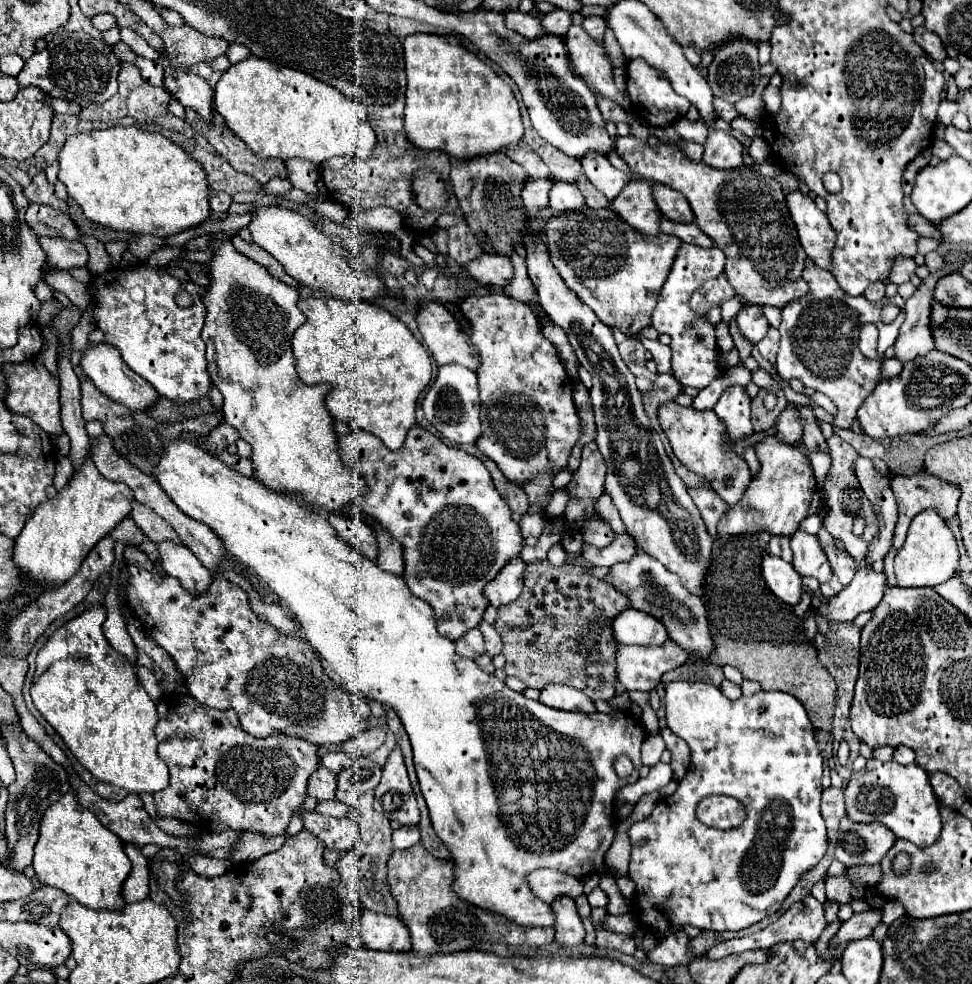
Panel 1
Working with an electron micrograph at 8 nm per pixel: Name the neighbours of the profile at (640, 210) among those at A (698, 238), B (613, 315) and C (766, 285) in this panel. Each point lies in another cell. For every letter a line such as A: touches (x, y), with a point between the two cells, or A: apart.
A: touches (658, 223)
B: touches (631, 227)
C: touches (643, 178)

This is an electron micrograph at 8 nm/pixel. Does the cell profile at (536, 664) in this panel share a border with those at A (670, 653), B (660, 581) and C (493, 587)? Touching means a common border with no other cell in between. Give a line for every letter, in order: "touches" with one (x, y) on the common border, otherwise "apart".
A: touches (616, 663)
B: touches (617, 590)
C: touches (521, 589)

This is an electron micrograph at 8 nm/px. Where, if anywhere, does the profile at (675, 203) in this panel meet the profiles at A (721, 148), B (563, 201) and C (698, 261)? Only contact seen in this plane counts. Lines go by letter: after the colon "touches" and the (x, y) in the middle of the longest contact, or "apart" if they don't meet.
A: apart
B: apart
C: apart

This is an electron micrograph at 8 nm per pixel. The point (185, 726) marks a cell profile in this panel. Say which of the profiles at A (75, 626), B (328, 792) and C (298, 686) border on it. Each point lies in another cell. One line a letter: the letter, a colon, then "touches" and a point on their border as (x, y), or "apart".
A: touches (157, 751)
B: touches (310, 776)
C: touches (245, 730)

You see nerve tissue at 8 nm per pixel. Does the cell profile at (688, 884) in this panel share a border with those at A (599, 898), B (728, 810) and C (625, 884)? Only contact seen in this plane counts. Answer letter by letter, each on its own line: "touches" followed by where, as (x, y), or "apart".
A: apart
B: touches (715, 827)
C: touches (633, 882)

